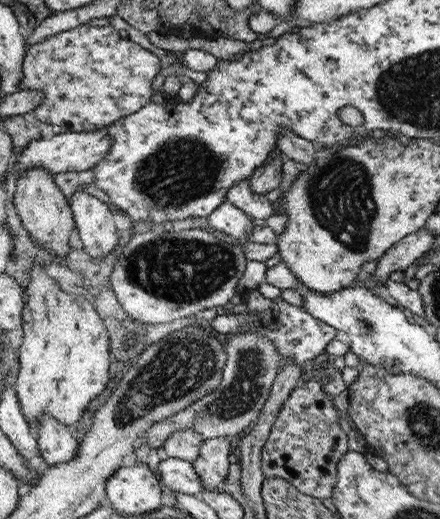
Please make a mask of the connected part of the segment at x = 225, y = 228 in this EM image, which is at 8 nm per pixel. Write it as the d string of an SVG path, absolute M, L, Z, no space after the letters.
M227 200L207 218L212 229L235 237L241 243L247 242L250 233L255 229L246 213Z

